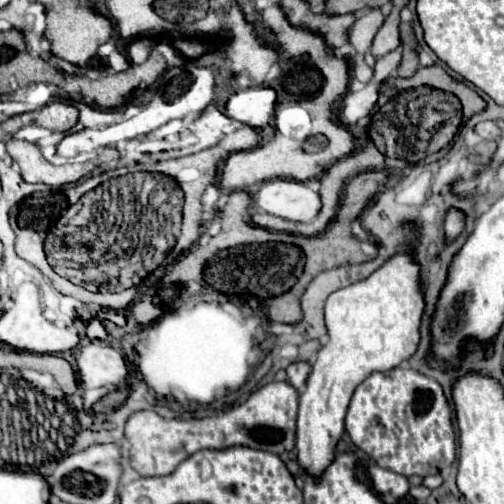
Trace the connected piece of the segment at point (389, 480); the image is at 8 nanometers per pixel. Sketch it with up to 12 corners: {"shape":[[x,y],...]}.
{"shape":[[369,463],[375,491],[401,499],[409,493],[409,479]]}

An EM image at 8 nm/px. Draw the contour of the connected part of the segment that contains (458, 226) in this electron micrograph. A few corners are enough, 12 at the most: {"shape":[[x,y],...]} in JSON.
{"shape":[[449,207],[443,225],[445,243],[465,231],[465,213]]}

